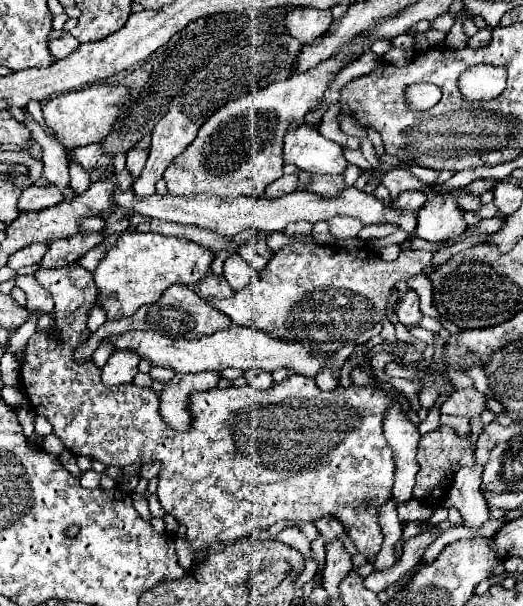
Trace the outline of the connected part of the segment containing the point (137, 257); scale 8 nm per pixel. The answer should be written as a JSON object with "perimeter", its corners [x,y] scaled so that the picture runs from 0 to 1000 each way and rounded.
{"perimeter":[[[235,381],[178,450],[182,470],[189,477],[185,500],[205,513],[205,526],[254,520],[270,503],[296,500],[323,470],[377,470],[388,457],[400,454],[407,427],[411,417],[403,408],[388,408],[354,391]]]}

